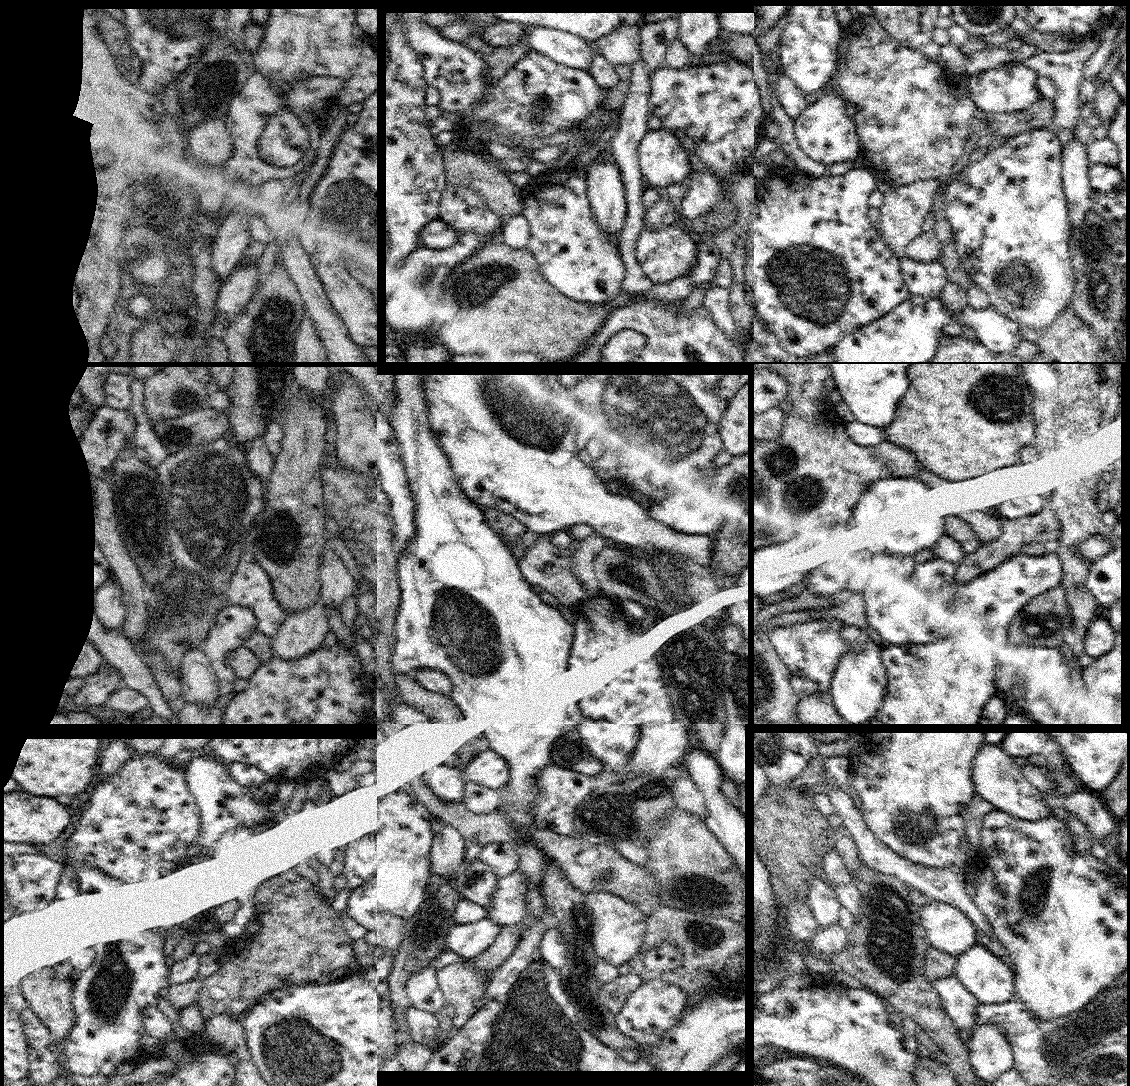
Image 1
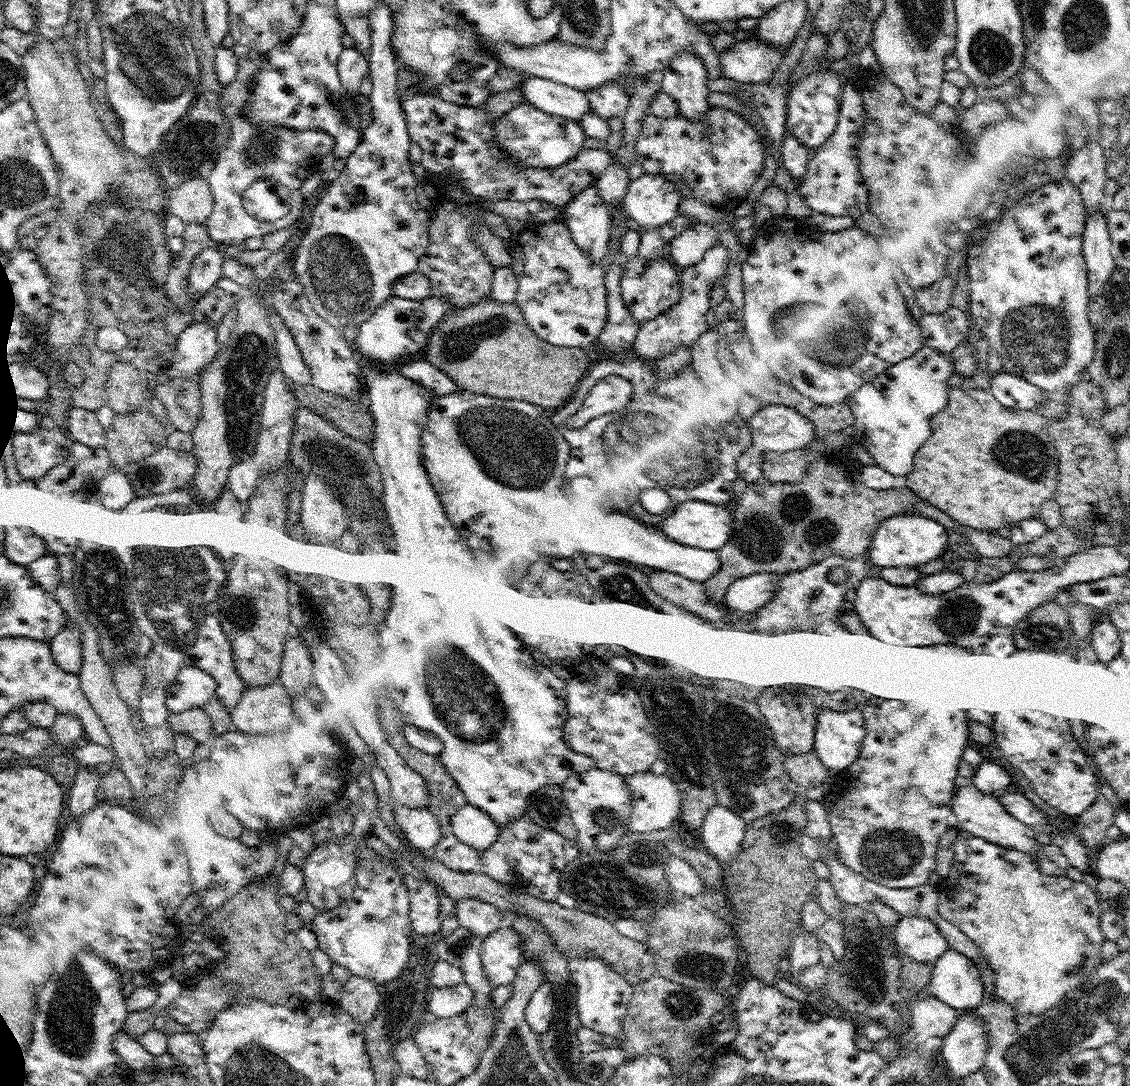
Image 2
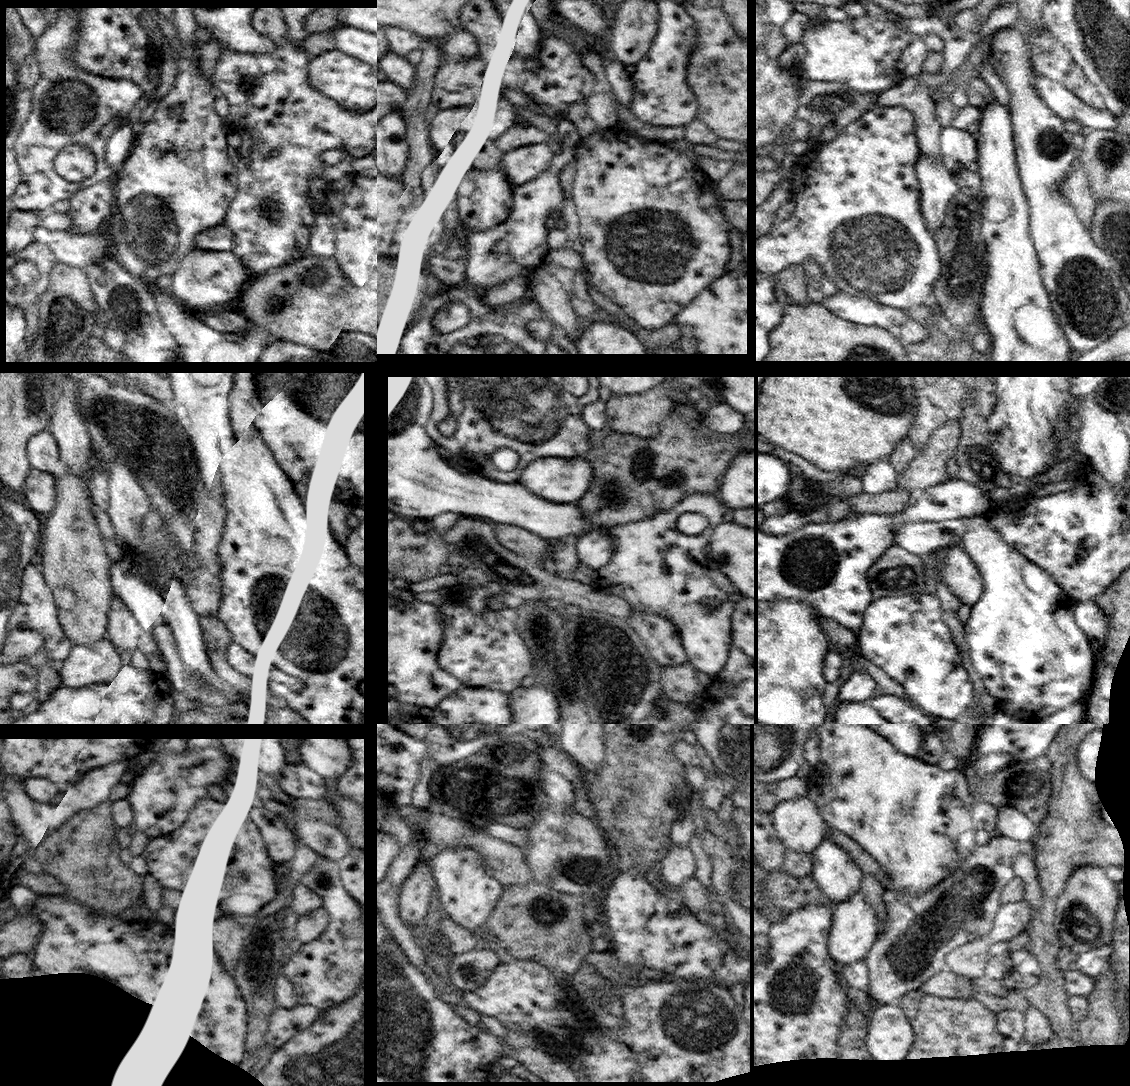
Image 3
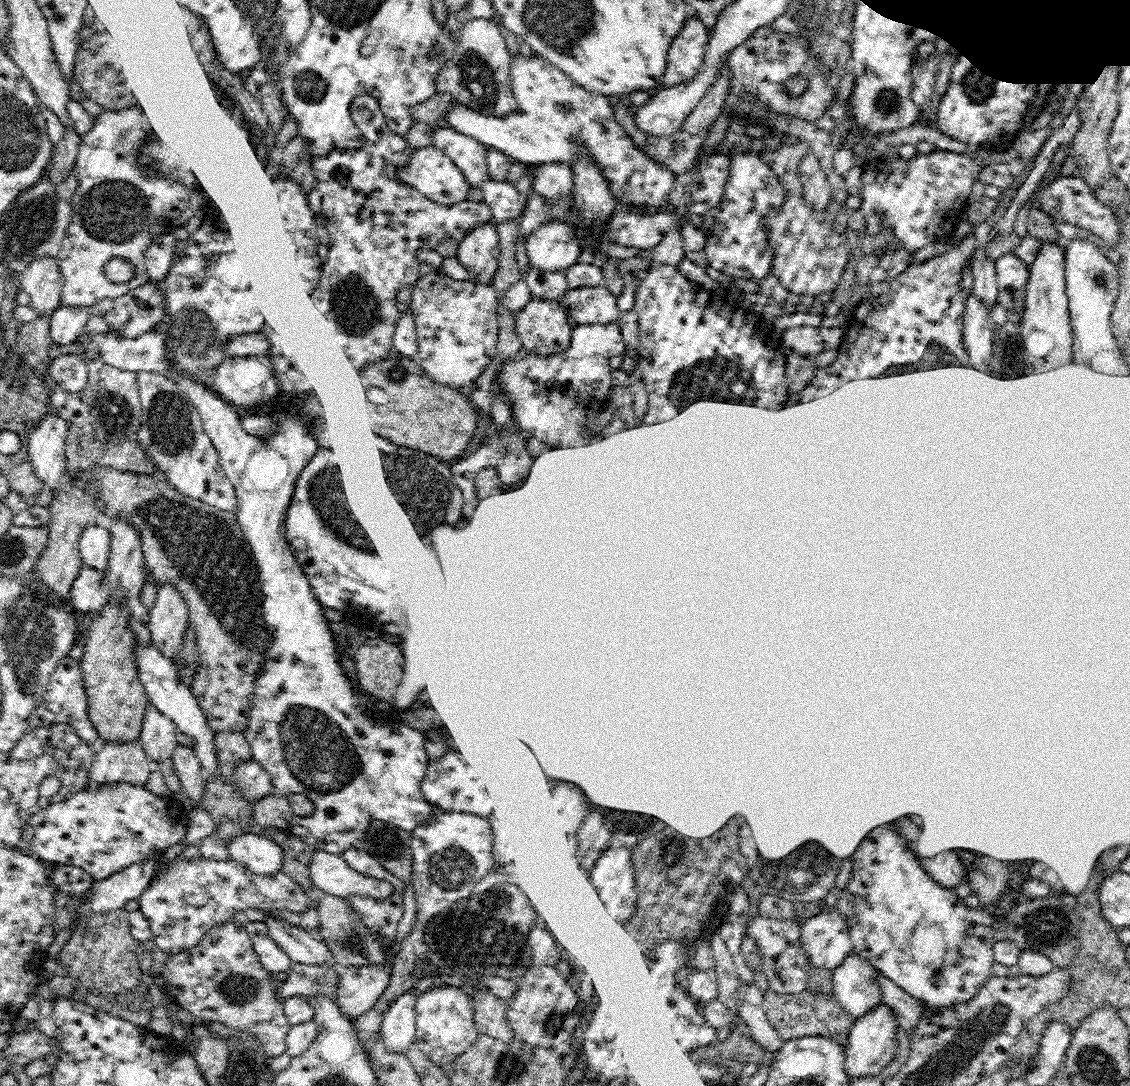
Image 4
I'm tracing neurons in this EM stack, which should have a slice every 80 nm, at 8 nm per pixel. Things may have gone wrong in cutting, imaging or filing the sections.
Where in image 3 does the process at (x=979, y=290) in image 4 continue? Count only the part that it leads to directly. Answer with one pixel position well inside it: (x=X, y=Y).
(x=910, y=94)

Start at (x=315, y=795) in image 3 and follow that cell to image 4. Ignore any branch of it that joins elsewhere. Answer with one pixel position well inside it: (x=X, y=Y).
(x=187, y=898)

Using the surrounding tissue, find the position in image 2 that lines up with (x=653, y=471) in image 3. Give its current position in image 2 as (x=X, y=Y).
(x=801, y=523)

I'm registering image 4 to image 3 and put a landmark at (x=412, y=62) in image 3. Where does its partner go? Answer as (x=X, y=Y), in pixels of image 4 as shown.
(x=509, y=182)

